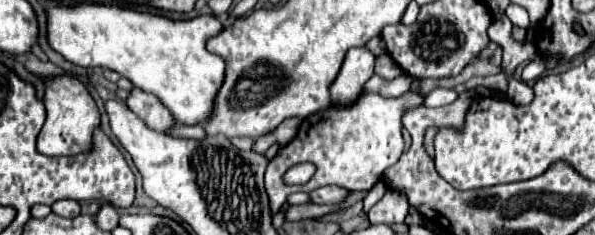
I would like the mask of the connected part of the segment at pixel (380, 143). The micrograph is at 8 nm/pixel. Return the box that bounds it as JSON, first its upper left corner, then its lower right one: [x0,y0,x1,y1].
[265,92,423,214]

